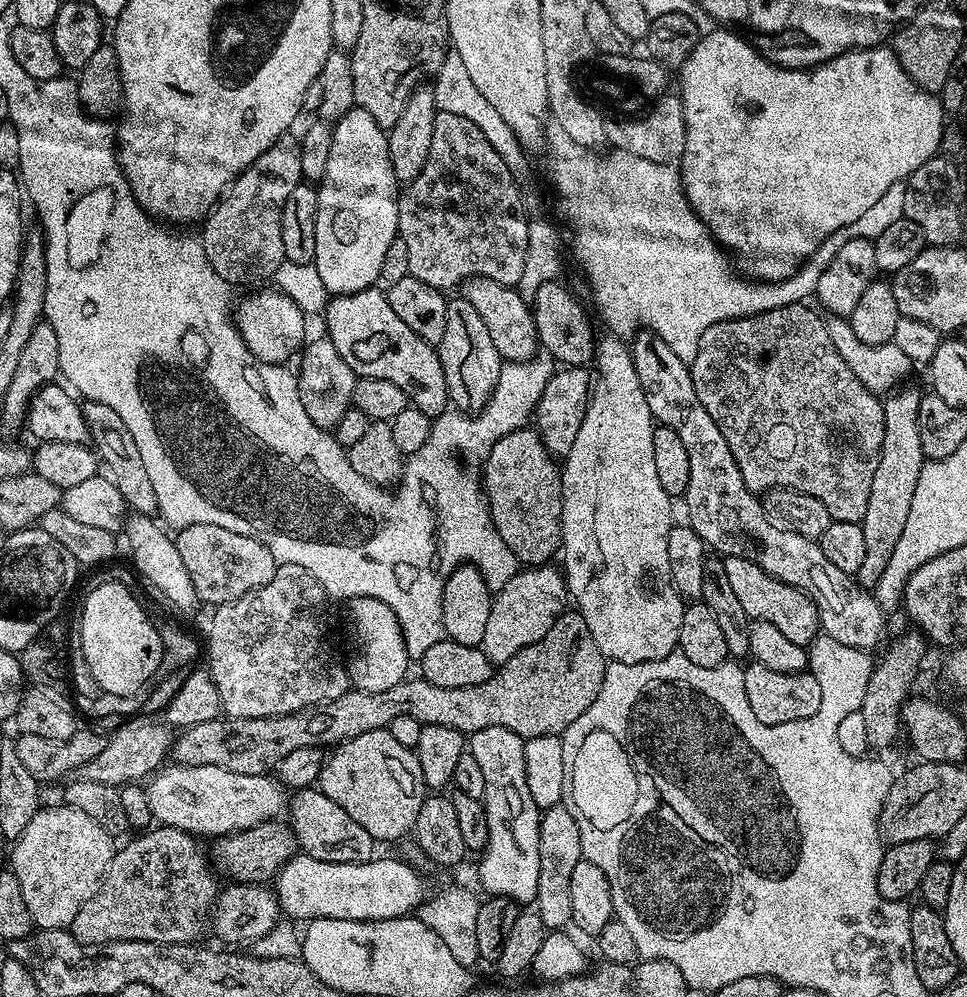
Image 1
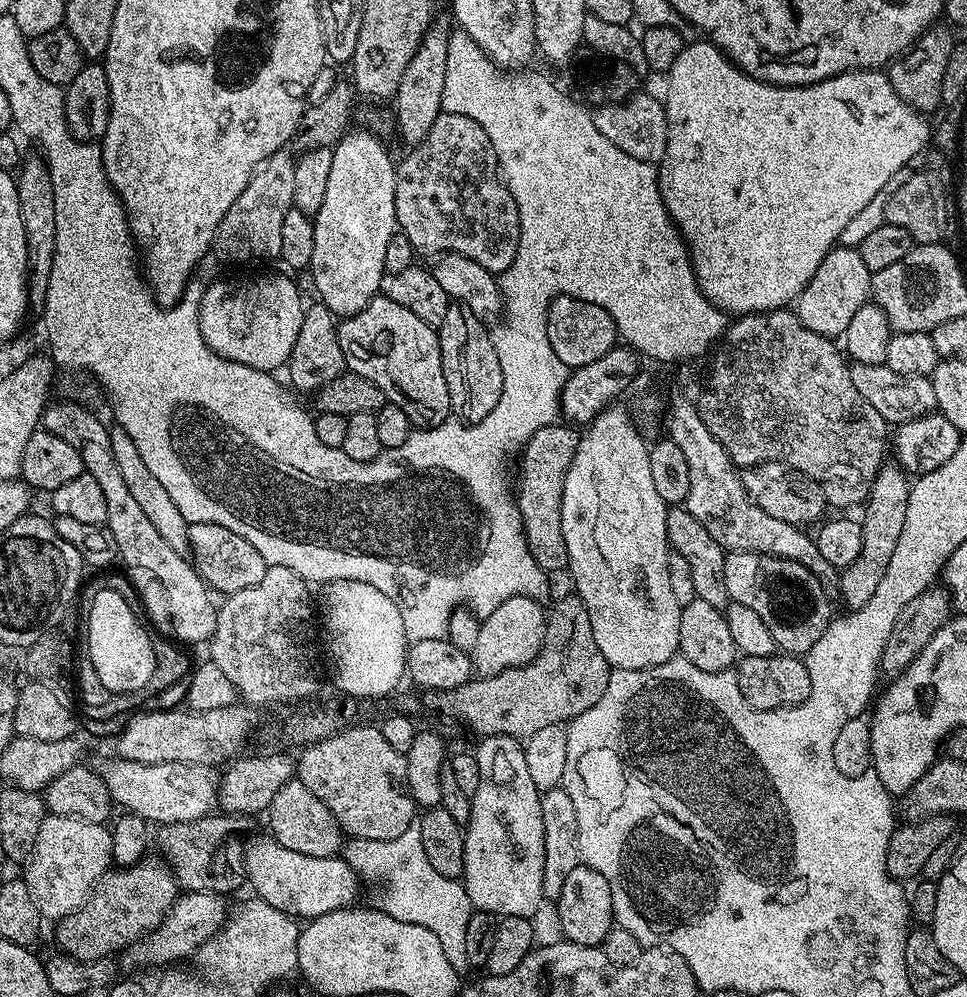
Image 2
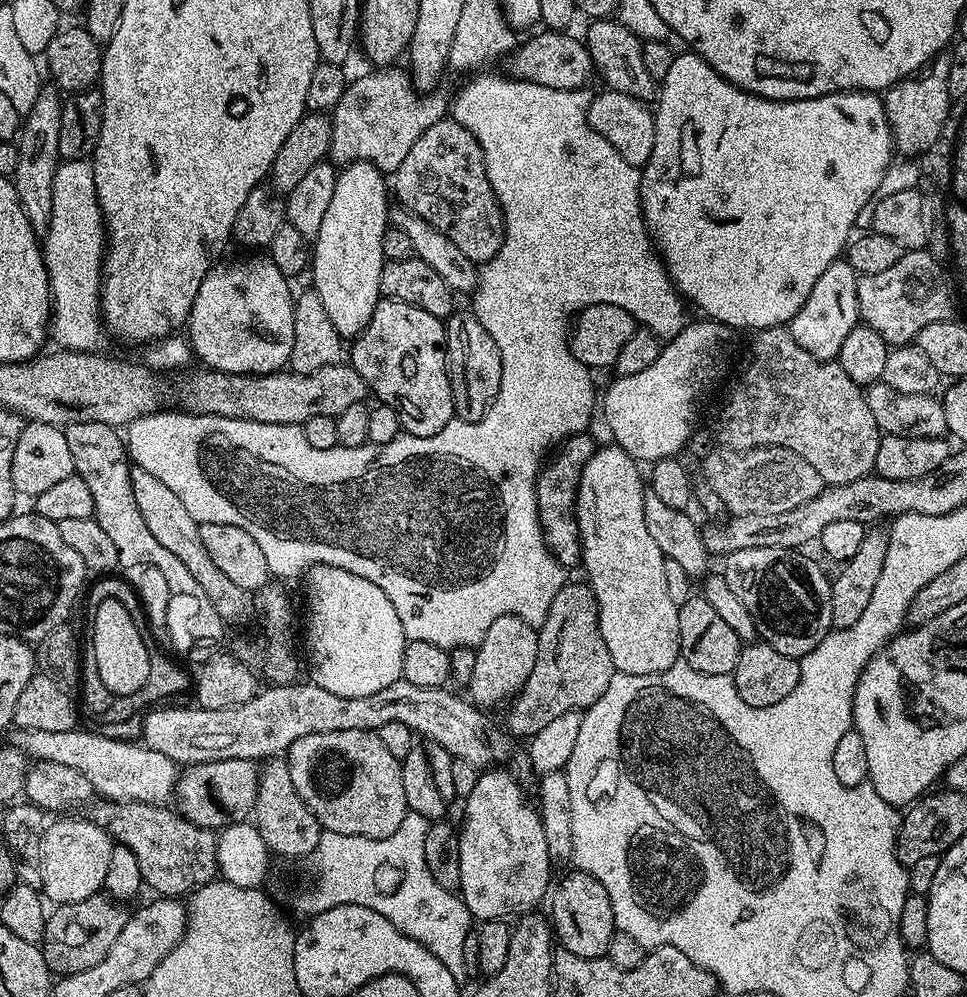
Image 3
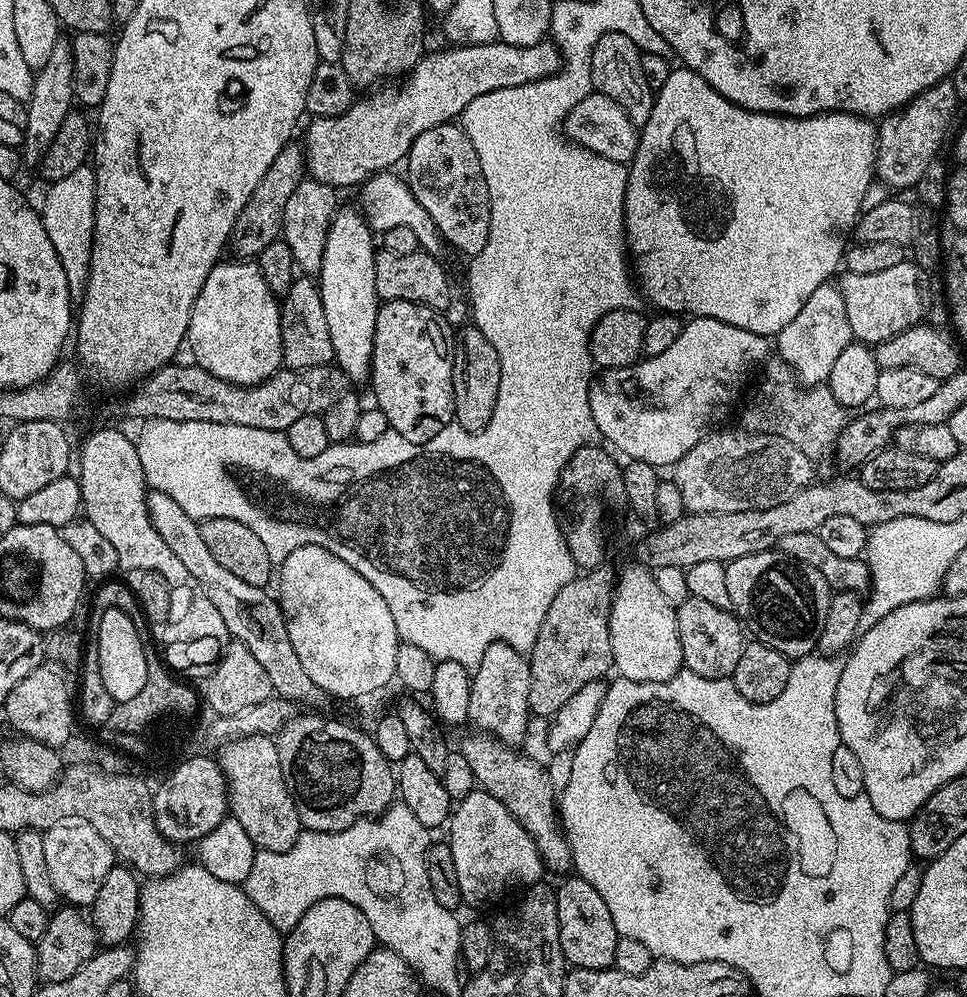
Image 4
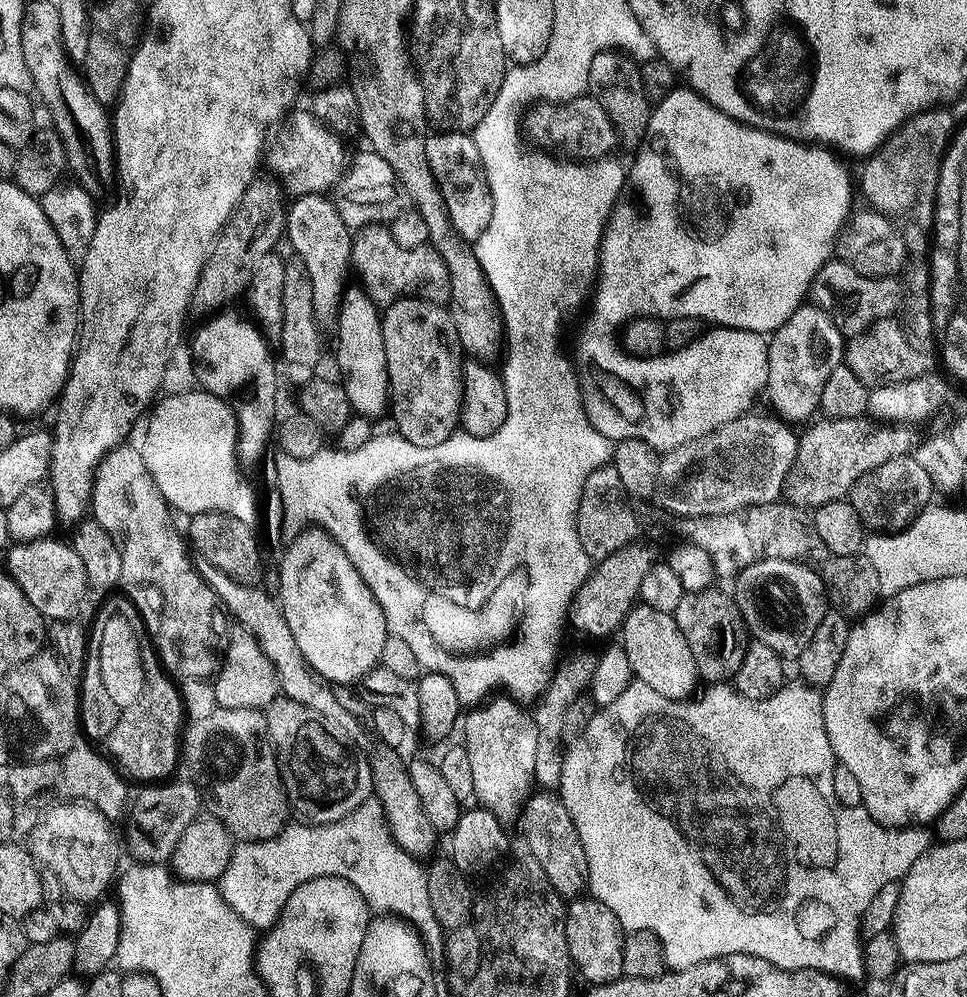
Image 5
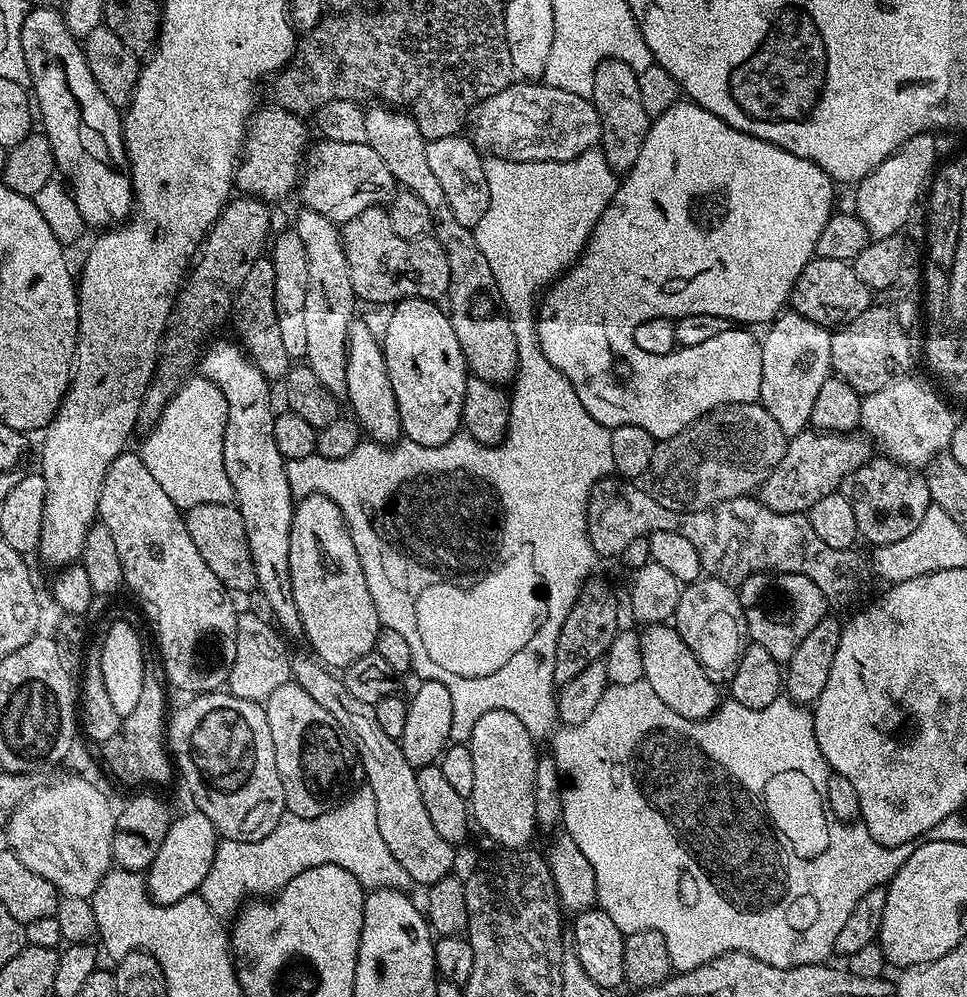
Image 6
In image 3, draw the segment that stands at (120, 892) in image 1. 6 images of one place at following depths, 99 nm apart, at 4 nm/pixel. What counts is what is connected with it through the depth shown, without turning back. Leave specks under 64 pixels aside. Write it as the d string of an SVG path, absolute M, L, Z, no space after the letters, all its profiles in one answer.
M97 894L82 902L55 905L48 913L42 945L51 972L62 977L98 966L98 962L106 958L110 946L114 946L118 934L122 934L122 926L126 926L130 912L124 908L127 907L123 903L107 894Z

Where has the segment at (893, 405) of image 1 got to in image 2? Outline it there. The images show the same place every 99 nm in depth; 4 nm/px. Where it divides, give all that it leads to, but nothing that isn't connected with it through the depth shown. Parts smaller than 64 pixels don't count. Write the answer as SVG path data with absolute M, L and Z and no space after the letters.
M885 462L880 465L862 508L862 550L858 558L854 558L854 562L843 568L838 576L838 589L840 588L840 596L844 599L845 609L855 610L866 606L866 602L870 602L871 596L874 595L874 590L878 590L878 585L886 574L886 565L894 555L894 546L898 546L902 526L906 523L906 506L910 502L911 489L909 473L899 464Z

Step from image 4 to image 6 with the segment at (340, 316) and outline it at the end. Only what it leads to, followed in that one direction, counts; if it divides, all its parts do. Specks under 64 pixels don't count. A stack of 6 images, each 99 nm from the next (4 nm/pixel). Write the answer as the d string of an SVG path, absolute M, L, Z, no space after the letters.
M360 322L353 323L348 332L348 365L346 366L348 395L346 402L352 406L351 415L360 426L361 433L371 443L392 446L401 439L398 402L394 398L394 386L390 386L390 374L386 370L381 341Z

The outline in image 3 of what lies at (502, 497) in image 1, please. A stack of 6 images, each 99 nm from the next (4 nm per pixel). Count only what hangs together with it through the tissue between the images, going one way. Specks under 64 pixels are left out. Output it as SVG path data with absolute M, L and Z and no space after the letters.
M587 431L577 432L576 435L563 441L555 449L556 457L554 452L536 477L536 505L540 515L540 525L544 531L544 540L552 551L552 555L565 570L572 570L575 564L577 567L581 563L580 531L576 521L576 490L581 470L598 447L597 441L592 441L588 435Z

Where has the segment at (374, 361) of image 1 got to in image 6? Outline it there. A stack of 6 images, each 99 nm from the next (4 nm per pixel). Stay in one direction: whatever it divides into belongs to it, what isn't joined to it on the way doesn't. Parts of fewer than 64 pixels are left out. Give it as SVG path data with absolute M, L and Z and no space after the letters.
M410 298L401 300L391 312L392 317L384 328L384 336L382 332L382 347L386 370L390 374L390 386L394 386L394 398L398 402L401 433L413 444L423 448L437 448L453 440L461 431L464 419L462 406L470 379L468 363L464 360L462 346L458 346L458 337L454 334L448 313L439 303Z

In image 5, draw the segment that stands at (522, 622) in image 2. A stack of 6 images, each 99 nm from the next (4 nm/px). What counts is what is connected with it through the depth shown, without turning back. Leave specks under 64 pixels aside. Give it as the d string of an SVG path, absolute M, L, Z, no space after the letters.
M511 695L496 696L485 699L472 712L463 717L462 743L466 754L470 754L470 767L474 773L474 790L479 807L493 812L501 822L515 821L522 807L522 801L529 795L534 786L534 757L538 743L538 730L534 730L534 722L527 711L523 712L521 705Z

